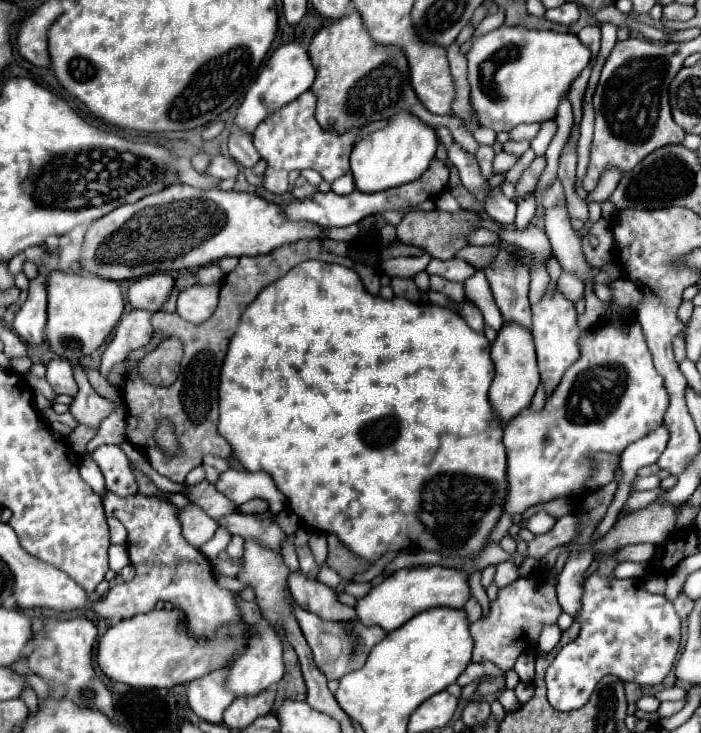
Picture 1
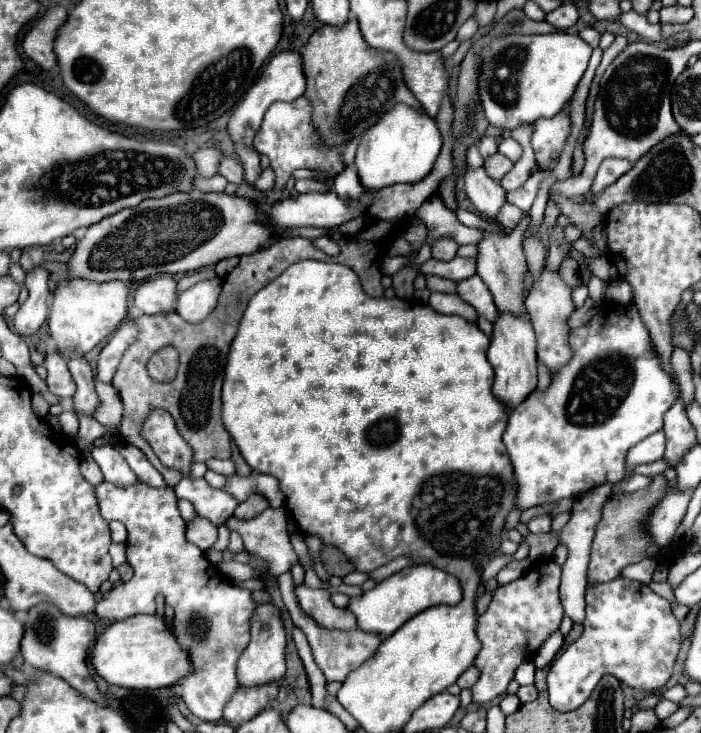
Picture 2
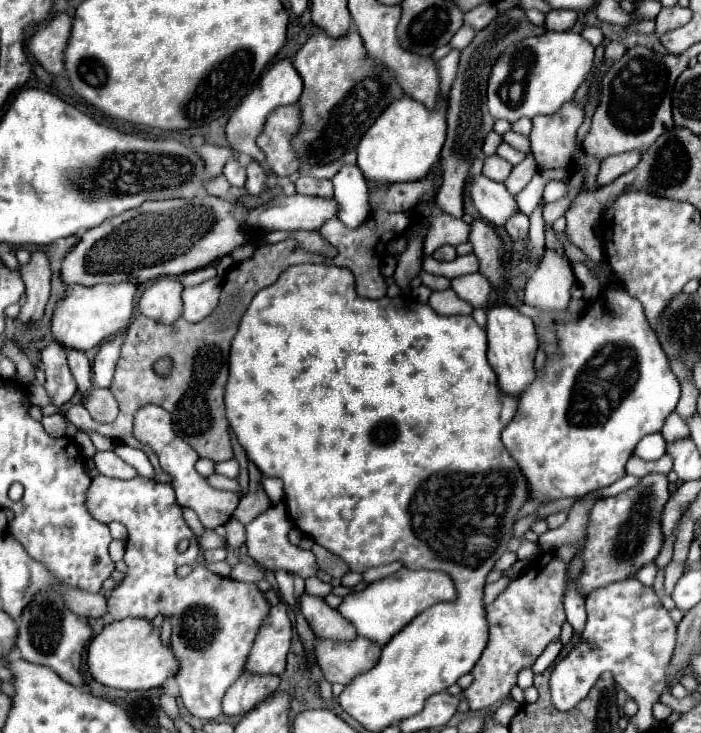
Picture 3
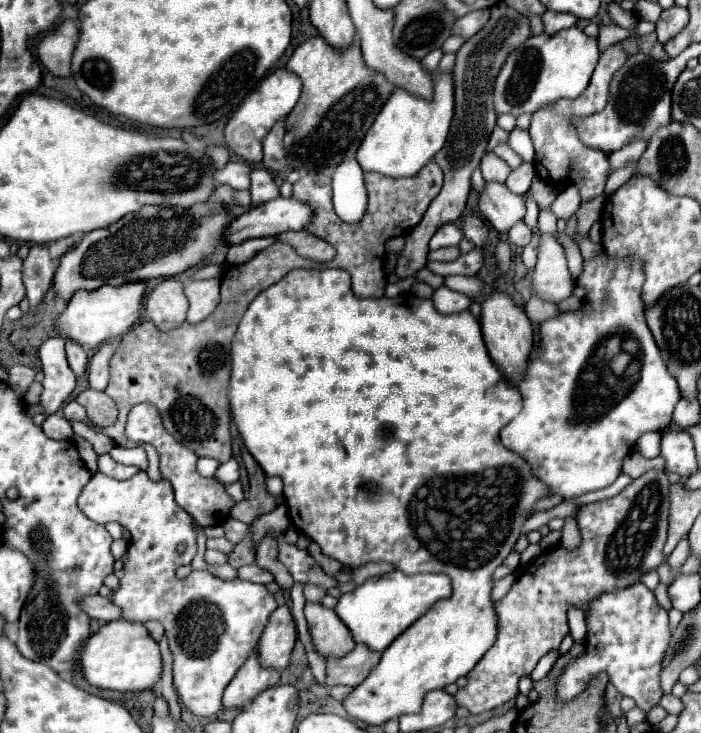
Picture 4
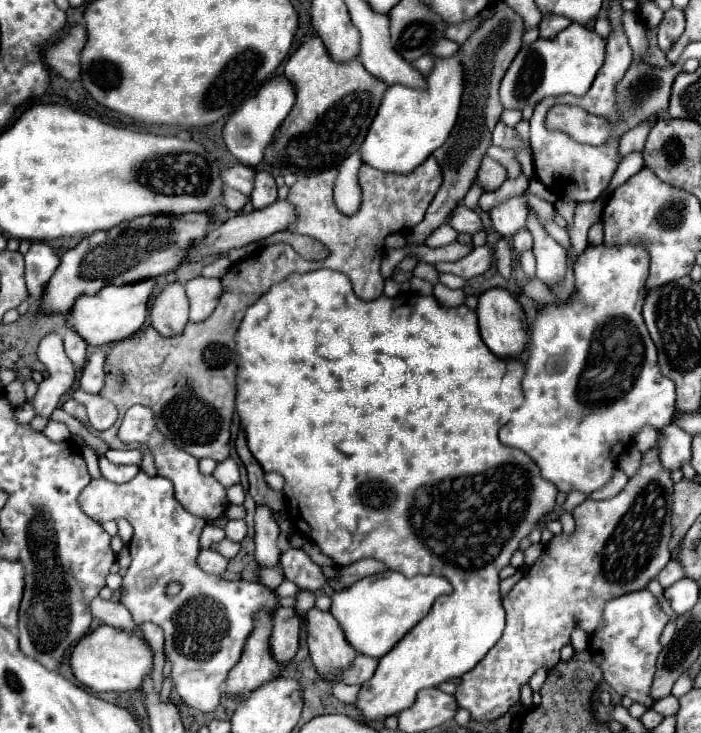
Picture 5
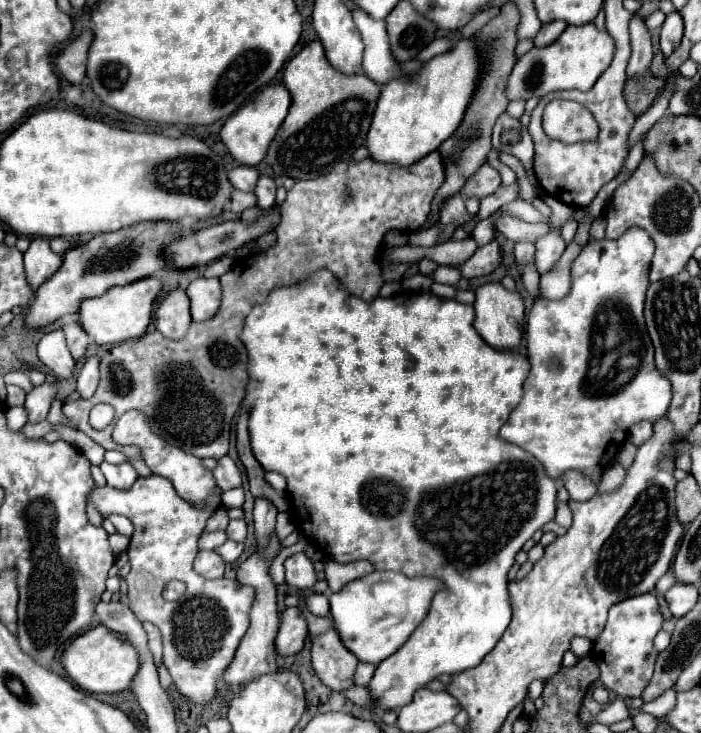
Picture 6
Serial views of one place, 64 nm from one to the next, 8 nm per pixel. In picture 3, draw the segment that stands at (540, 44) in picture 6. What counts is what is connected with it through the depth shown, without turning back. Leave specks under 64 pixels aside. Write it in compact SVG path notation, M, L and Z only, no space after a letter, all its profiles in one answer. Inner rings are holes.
M550 10L546 14L546 30L570 30L578 20L578 14L572 10Z

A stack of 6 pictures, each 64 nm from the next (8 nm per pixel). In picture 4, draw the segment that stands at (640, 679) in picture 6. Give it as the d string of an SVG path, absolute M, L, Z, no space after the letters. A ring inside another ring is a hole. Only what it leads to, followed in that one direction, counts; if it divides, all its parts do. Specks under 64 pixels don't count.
M642 582L600 596L592 602L588 616L588 634L584 642L586 654L576 658L558 680L560 700L572 700L576 694L570 692L582 692L592 676L606 672L620 694L634 698L644 712L650 712L650 708L654 708L662 698L660 662L668 642L668 612L656 602L654 594Z

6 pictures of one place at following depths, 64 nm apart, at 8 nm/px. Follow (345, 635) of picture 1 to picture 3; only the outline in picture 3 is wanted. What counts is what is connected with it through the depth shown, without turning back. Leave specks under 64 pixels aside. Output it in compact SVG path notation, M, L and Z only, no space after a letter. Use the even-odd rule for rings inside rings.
M274 570L274 576L276 576L278 588L280 588L282 600L288 602L290 606L294 606L296 604L296 598L292 594L292 590L294 590L294 576L290 572L282 572L282 570ZM356 638L350 644L316 640L316 658L330 684L350 684L356 676L376 666L380 652L380 646L364 638Z

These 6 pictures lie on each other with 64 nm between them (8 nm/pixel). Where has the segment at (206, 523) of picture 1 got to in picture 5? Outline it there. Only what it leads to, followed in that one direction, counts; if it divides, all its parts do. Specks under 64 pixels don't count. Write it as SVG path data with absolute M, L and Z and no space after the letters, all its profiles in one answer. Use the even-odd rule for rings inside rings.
M224 538L222 542L218 542L218 544L214 544L212 546L212 550L216 550L216 552L220 552L224 558L234 558L238 552L240 552L240 544L236 544L236 542L232 542L232 540L228 540L228 538Z

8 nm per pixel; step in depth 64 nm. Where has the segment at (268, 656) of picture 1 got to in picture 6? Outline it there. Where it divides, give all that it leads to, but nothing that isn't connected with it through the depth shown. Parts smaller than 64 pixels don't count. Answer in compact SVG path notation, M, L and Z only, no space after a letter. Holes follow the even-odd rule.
M286 608L280 618L276 652L284 658L298 654L308 640L308 622L300 608Z

